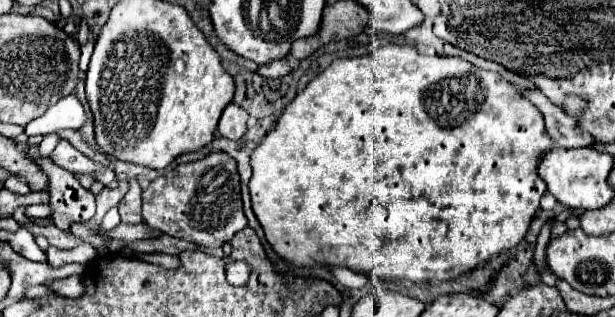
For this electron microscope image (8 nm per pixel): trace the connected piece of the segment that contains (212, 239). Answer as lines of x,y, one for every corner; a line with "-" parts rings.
210,152
196,162
180,164
166,176
156,178
142,190
142,216
148,226
204,248
218,248
224,242
230,242
236,232
248,226
242,212
236,160
226,152

